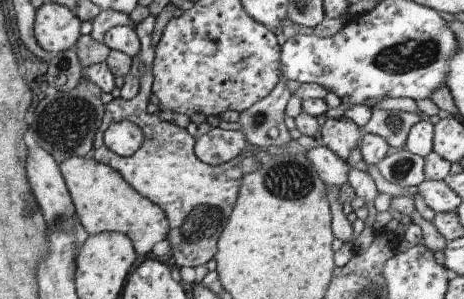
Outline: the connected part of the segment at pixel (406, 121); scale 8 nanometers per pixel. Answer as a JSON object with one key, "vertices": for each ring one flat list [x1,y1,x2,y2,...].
{"vertices":[[371,108,371,117,362,130,366,133,379,135,391,145,391,147,405,148,408,133,411,127,420,120,416,113,399,109]]}

